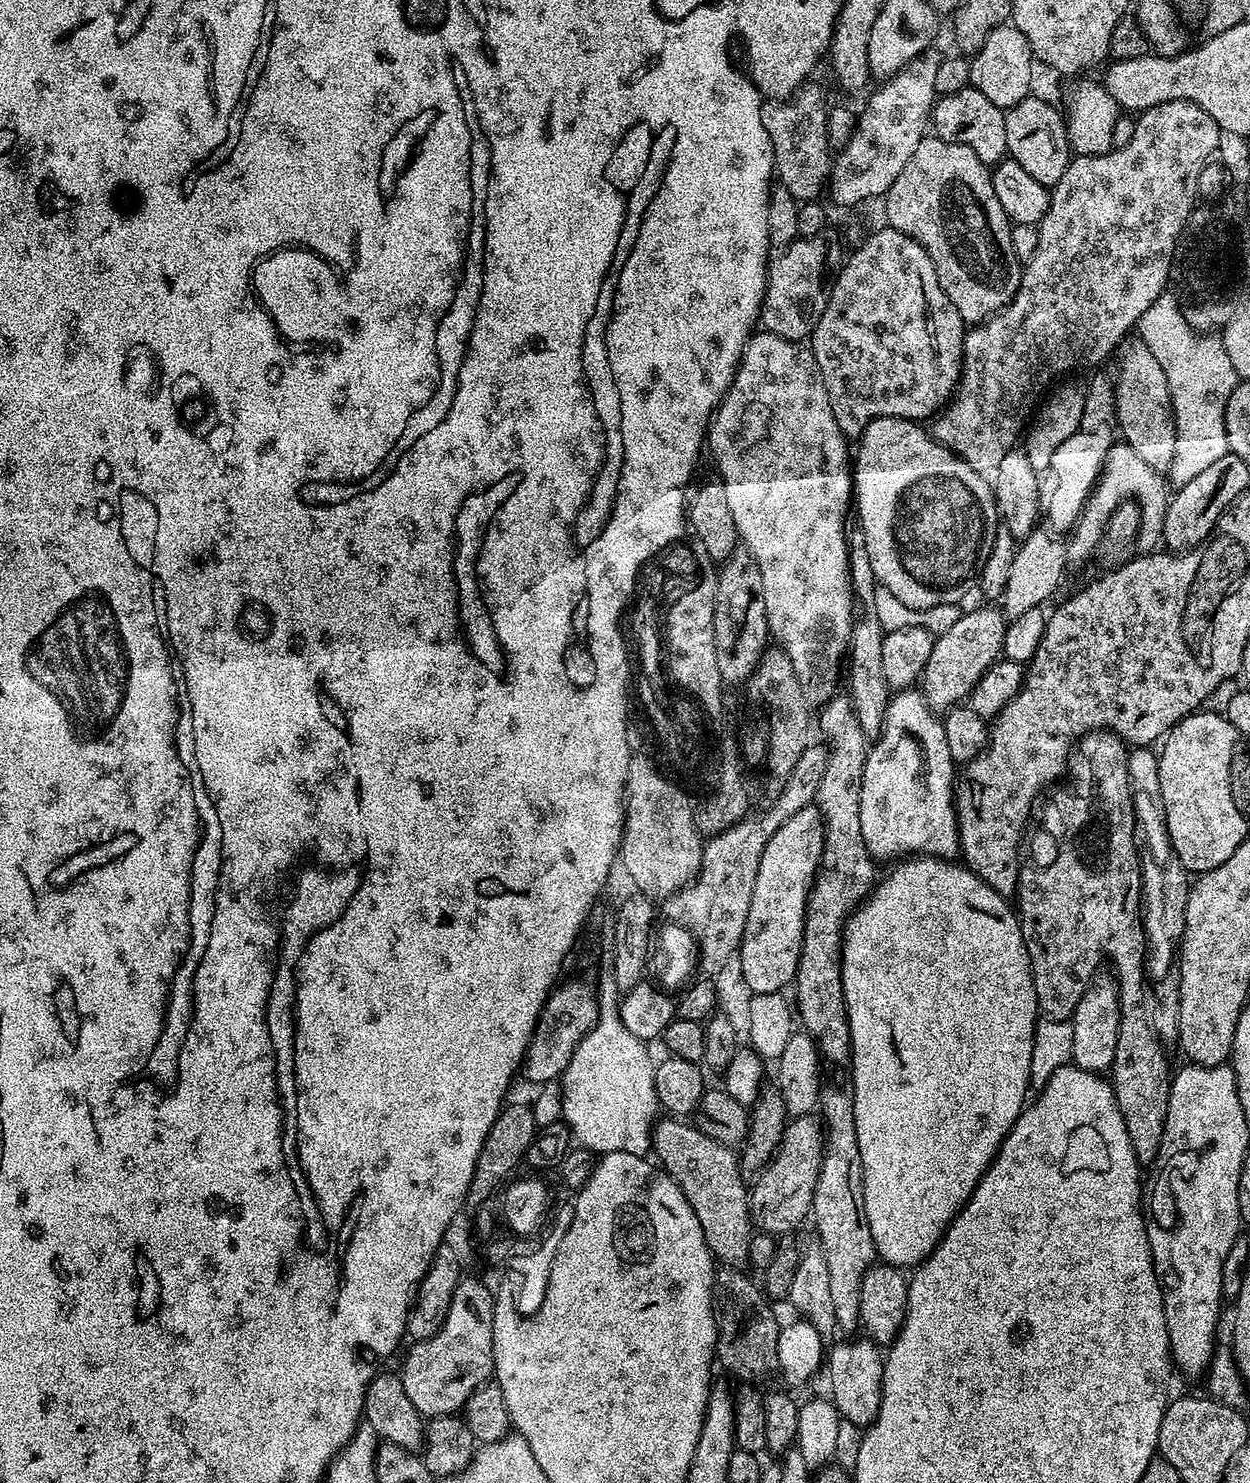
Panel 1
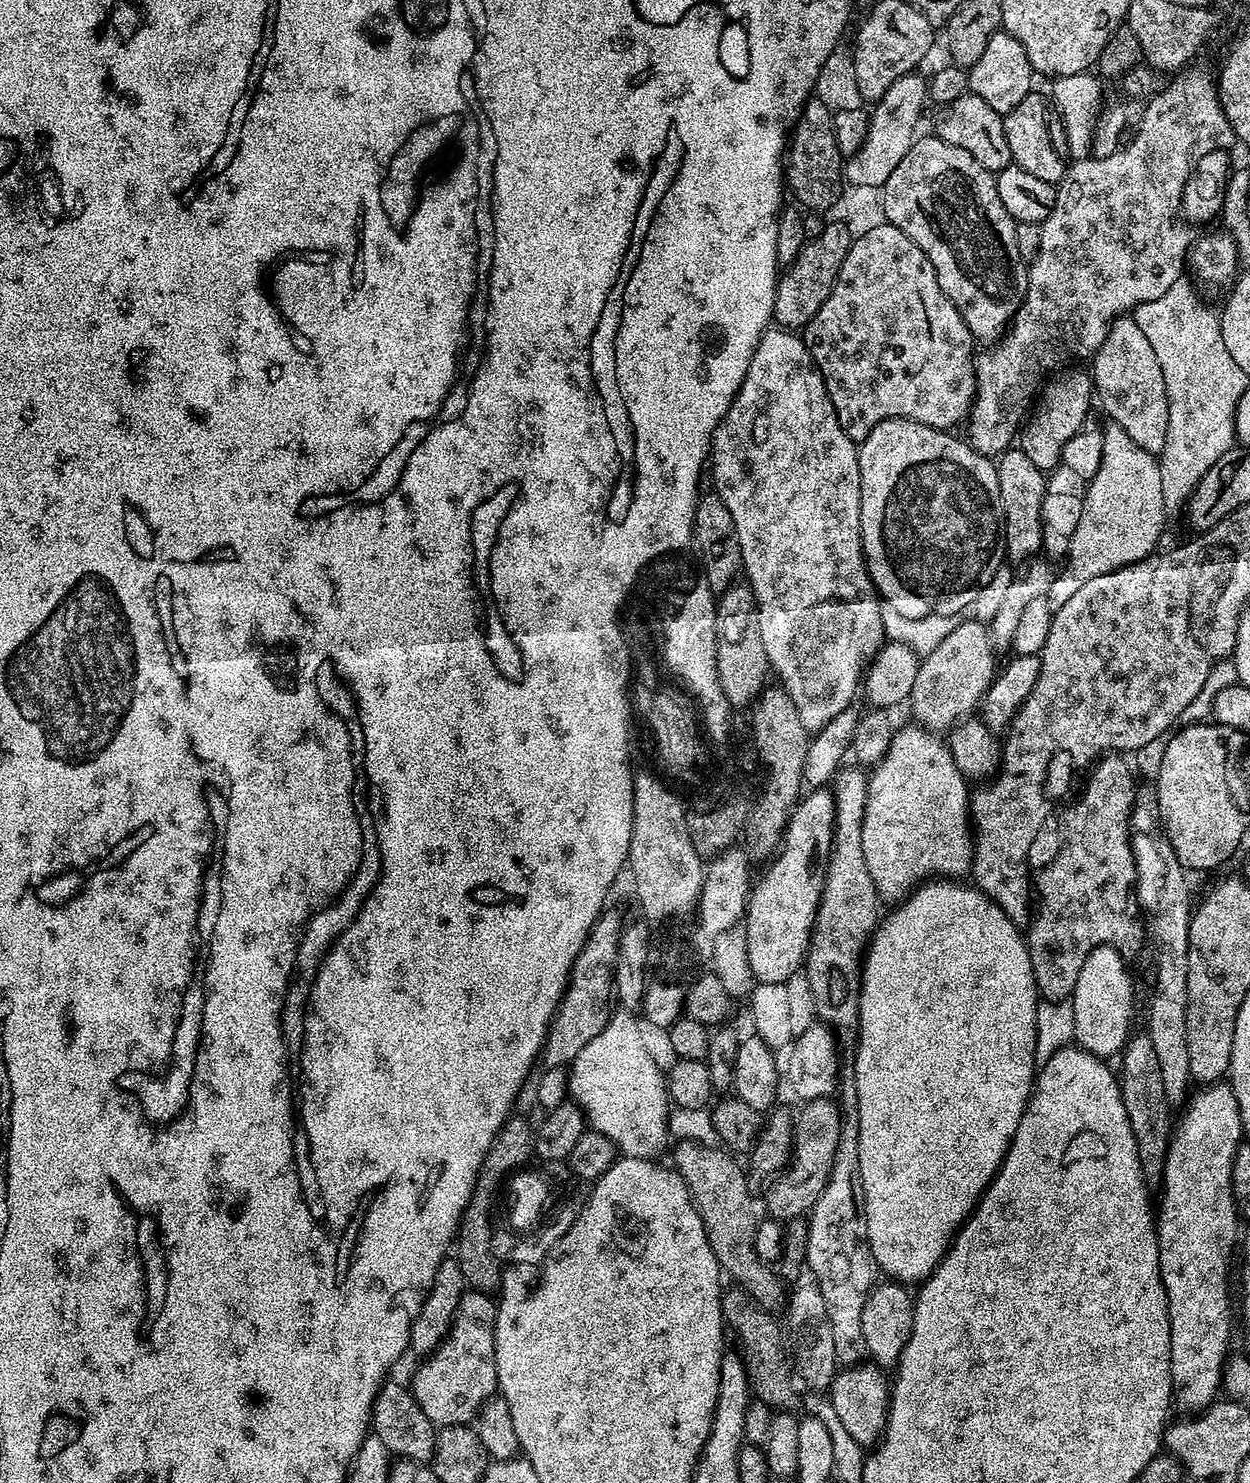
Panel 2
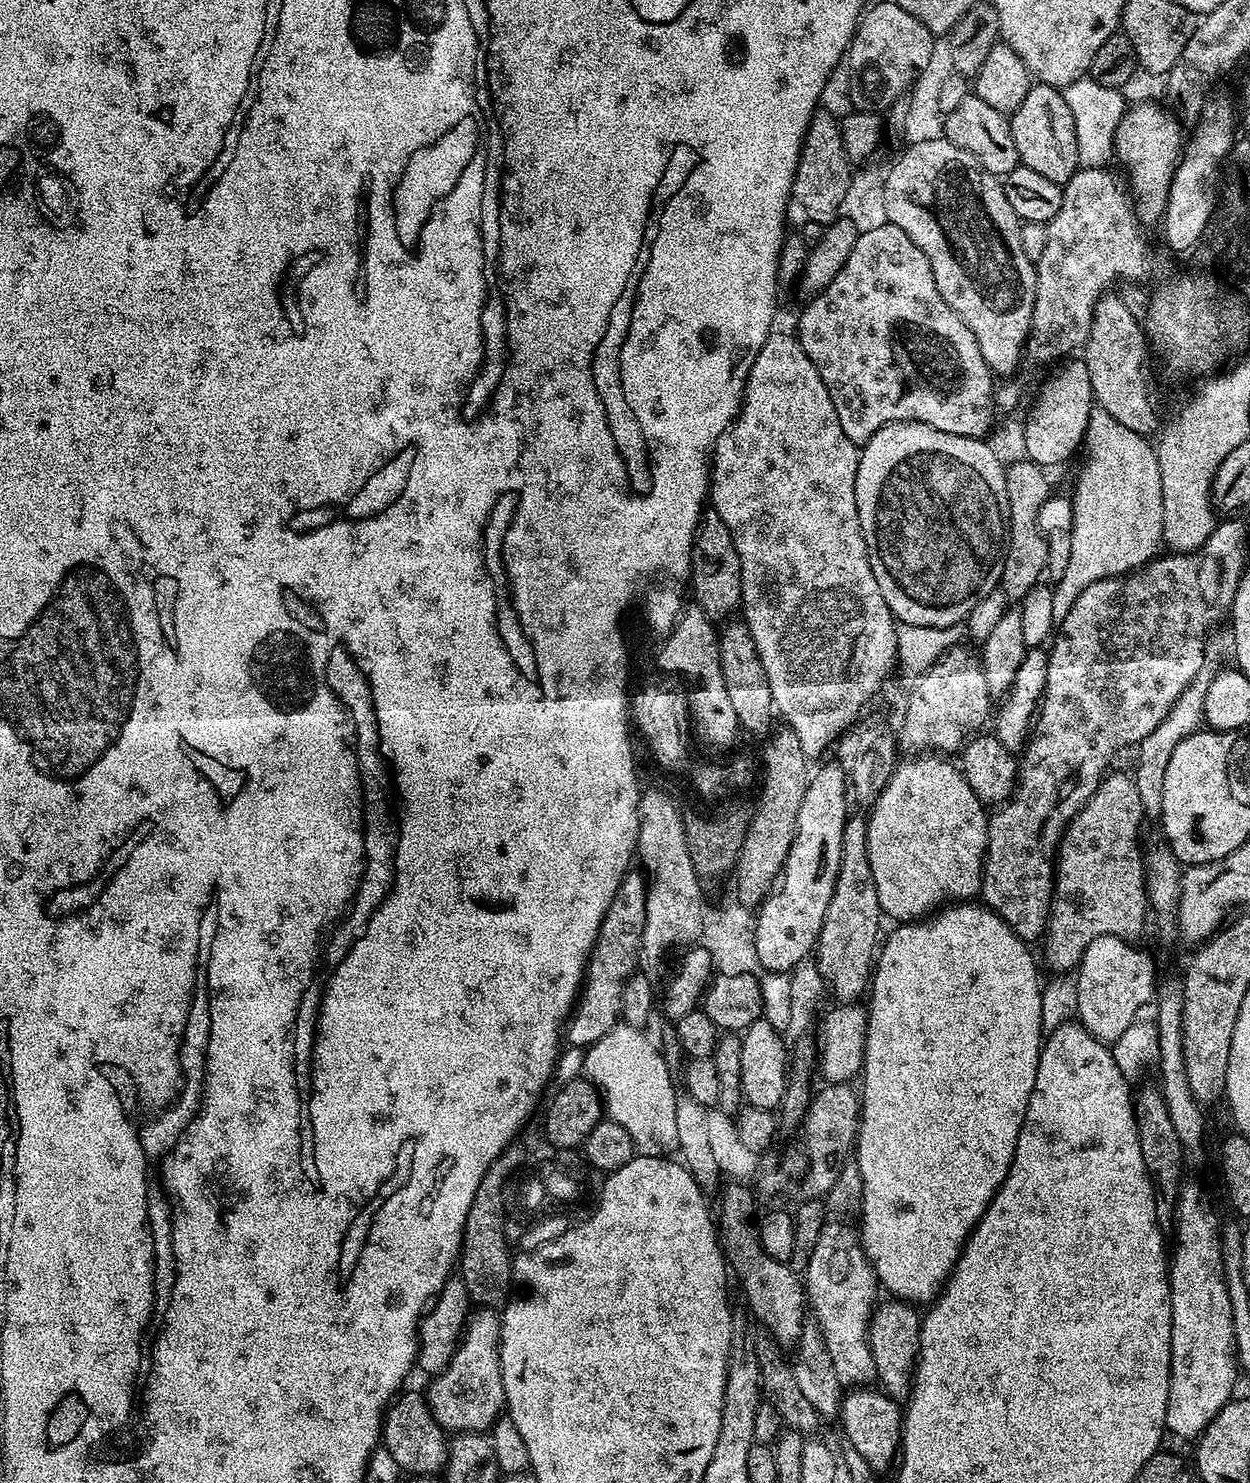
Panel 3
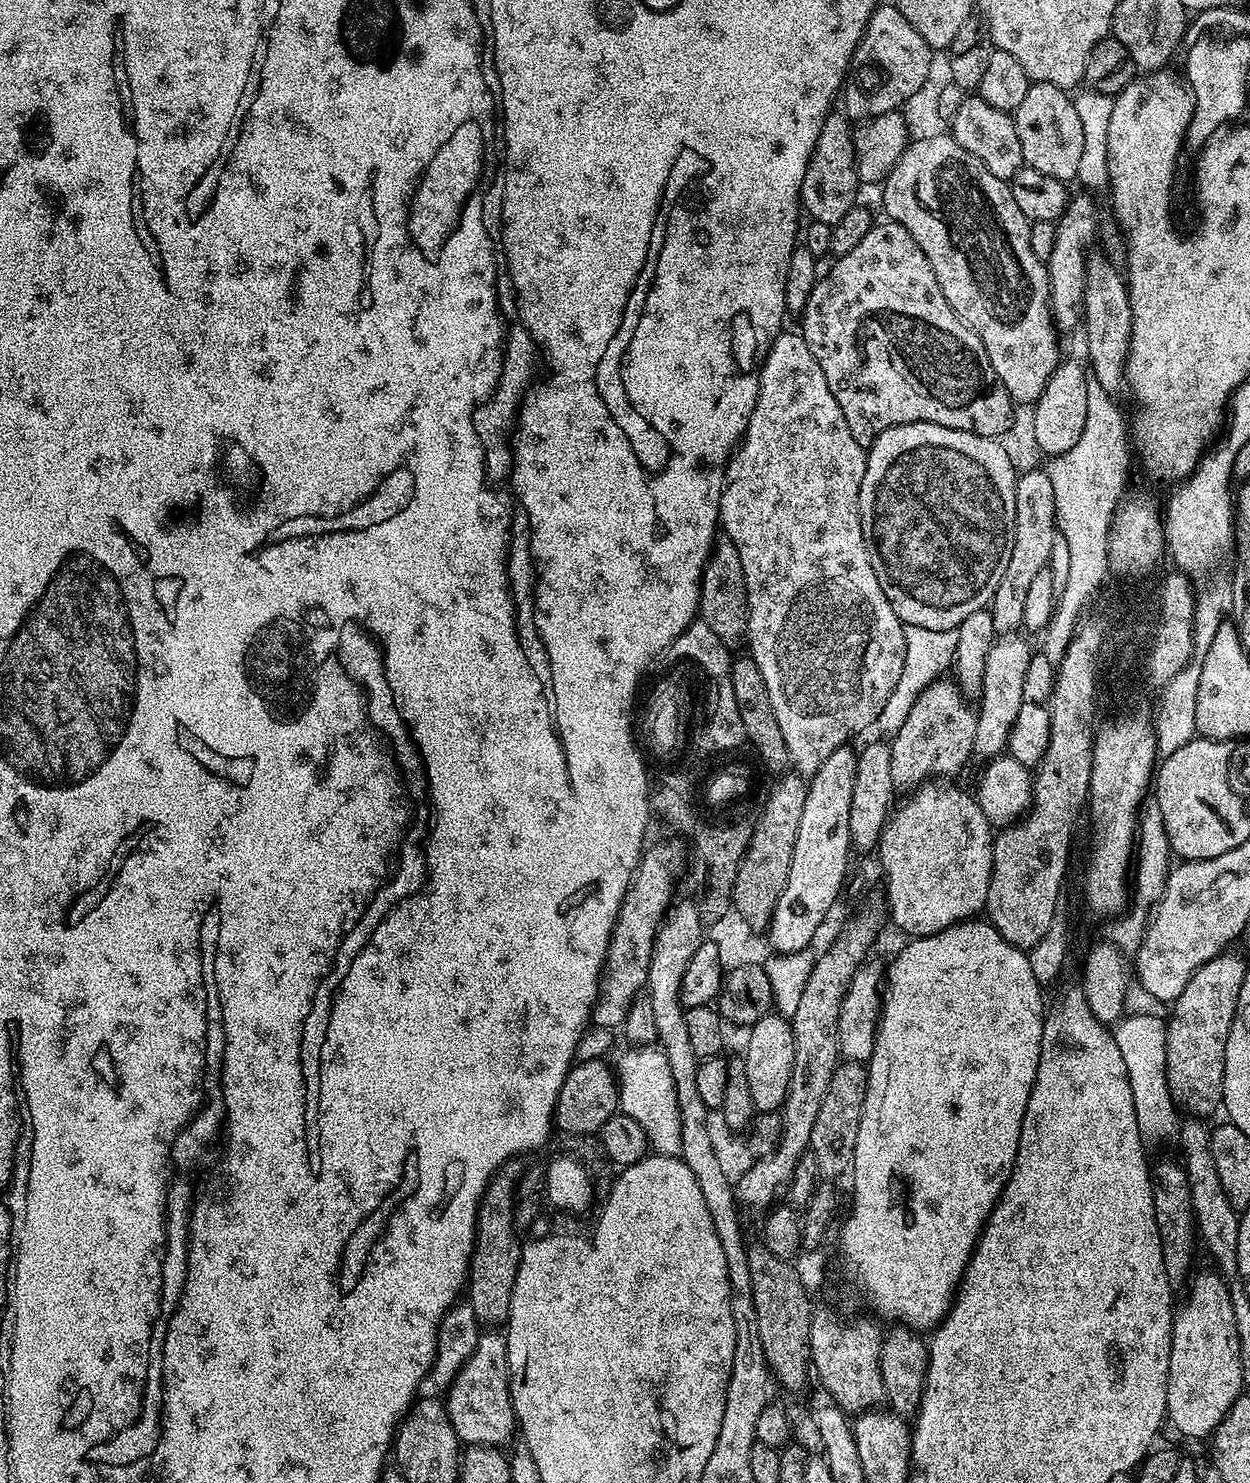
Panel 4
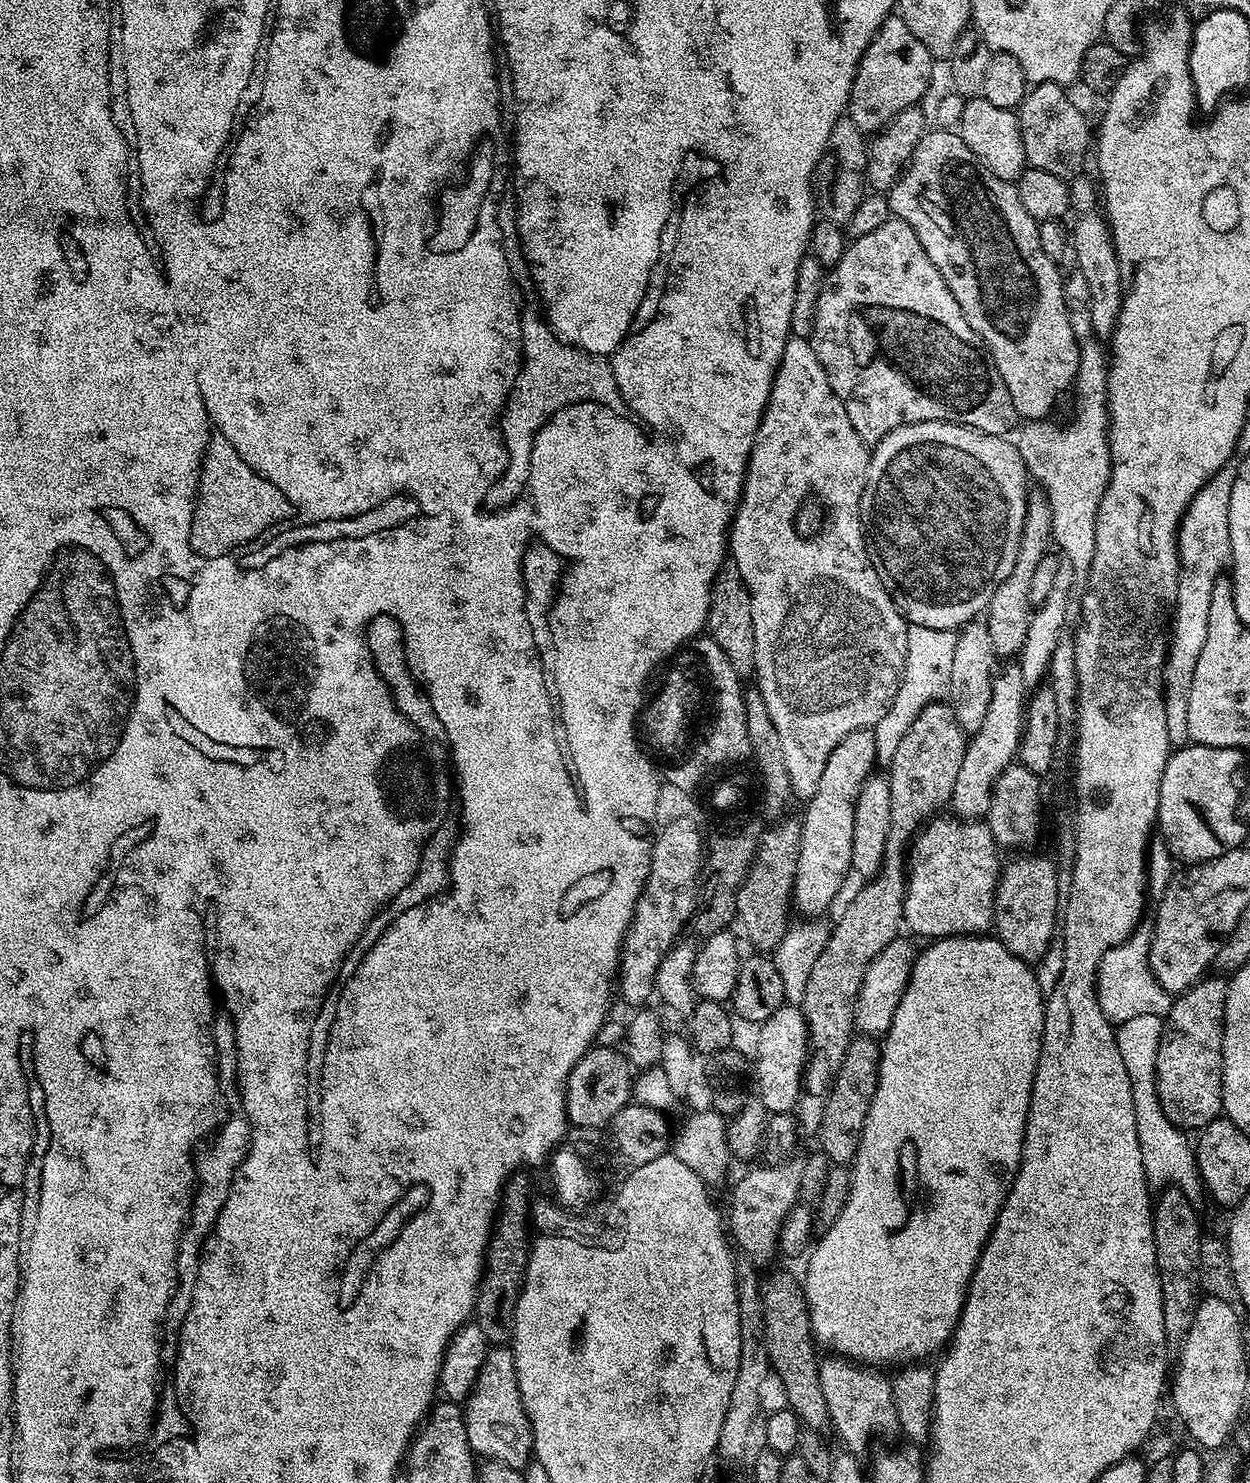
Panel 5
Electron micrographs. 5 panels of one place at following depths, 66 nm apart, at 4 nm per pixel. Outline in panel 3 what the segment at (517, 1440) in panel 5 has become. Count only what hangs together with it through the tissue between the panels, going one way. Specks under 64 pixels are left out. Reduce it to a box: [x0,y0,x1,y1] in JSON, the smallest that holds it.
[426,1307,505,1433]

